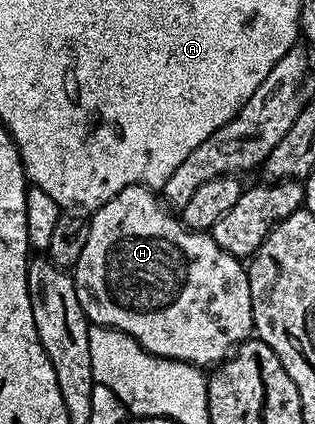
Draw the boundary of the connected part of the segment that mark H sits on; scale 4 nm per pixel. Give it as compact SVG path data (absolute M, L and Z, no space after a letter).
M130 186L113 200L109 200L101 209L94 211L90 215L87 228L87 239L85 248L81 252L81 260L73 267L73 277L77 288L77 300L85 312L88 323L97 326L112 326L115 330L125 332L142 350L148 350L150 354L155 354L158 358L172 358L178 362L191 362L200 368L214 368L220 362L231 357L236 346L240 346L253 334L253 304L251 303L251 293L249 292L249 280L247 279L247 267L238 258L234 258L217 240L211 238L210 233L201 230L190 230L184 226L178 217L171 214L172 211L161 201L160 195L154 189L146 186Z

